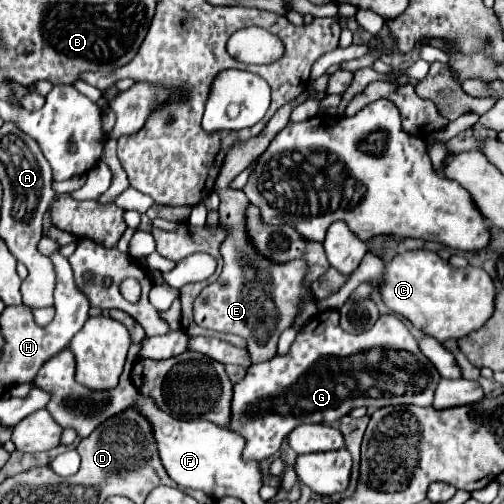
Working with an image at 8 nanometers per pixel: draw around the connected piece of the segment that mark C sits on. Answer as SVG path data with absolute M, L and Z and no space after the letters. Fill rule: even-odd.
M415 249L395 255L385 265L381 279L367 281L373 289L379 289L381 301L401 317L409 319L425 335L435 337L437 341L461 339L471 331L485 325L493 313L495 285L487 271L467 265L465 269L453 267L449 261L443 261L437 253L427 249Z

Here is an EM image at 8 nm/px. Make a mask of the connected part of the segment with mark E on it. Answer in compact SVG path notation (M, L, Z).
M323 74L321 77L310 81L308 87L303 91L297 99L293 99L291 103L283 105L265 125L265 129L257 135L257 139L251 139L247 143L235 143L235 147L231 147L231 151L227 153L227 159L221 167L219 179L215 183L215 191L221 197L221 205L219 205L219 215L221 215L221 223L229 227L229 235L221 245L221 255L223 255L223 273L221 277L211 283L209 287L205 287L201 291L201 295L197 297L195 305L193 305L193 319L199 327L203 329L211 329L211 331L219 331L219 333L235 333L243 339L247 339L247 351L251 353L251 361L253 363L263 363L267 359L273 359L277 355L277 341L279 335L291 327L297 311L299 311L299 301L303 295L311 295L309 287L303 287L303 277L307 271L305 261L297 259L297 261L289 261L289 263L273 263L265 257L261 257L255 247L249 243L245 227L243 227L243 211L249 205L247 197L243 191L233 191L229 189L229 183L233 181L233 177L237 177L245 167L249 167L249 163L261 155L269 143L273 141L273 137L289 123L289 115L293 111L295 105L303 103L308 98L308 88L313 88L319 93L325 94L329 75Z

